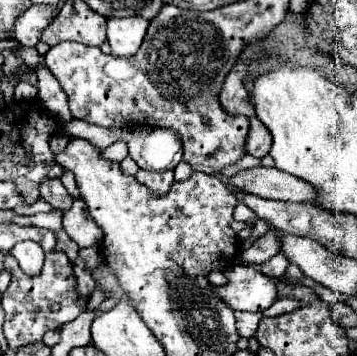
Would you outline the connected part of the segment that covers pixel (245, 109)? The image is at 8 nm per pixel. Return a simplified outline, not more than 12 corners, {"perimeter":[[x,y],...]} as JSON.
{"perimeter":[[237,65],[225,77],[219,93],[229,115],[253,119],[255,109],[247,97],[243,79],[251,71]]}

